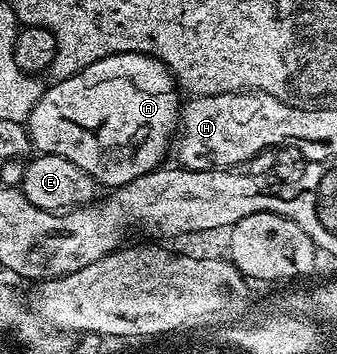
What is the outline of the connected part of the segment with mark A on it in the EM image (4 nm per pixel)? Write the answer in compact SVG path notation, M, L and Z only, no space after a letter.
M137 51L105 55L72 77L51 84L43 90L25 122L30 133L30 146L35 152L72 161L72 165L84 169L95 184L102 186L103 183L106 189L123 187L128 181L136 181L136 177L163 166L165 159L162 158L171 150L180 122L180 88L170 68L161 59L139 55Z

